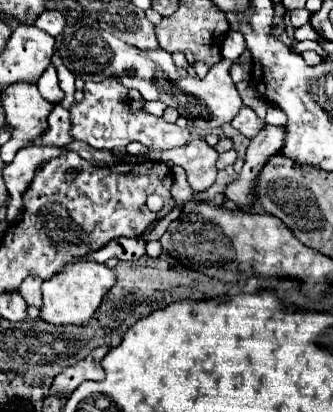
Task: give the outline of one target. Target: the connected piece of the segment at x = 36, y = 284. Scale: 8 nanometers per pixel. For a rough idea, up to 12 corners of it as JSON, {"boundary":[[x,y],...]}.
{"boundary":[[28,276],[20,286],[28,306],[42,306],[42,280]]}

